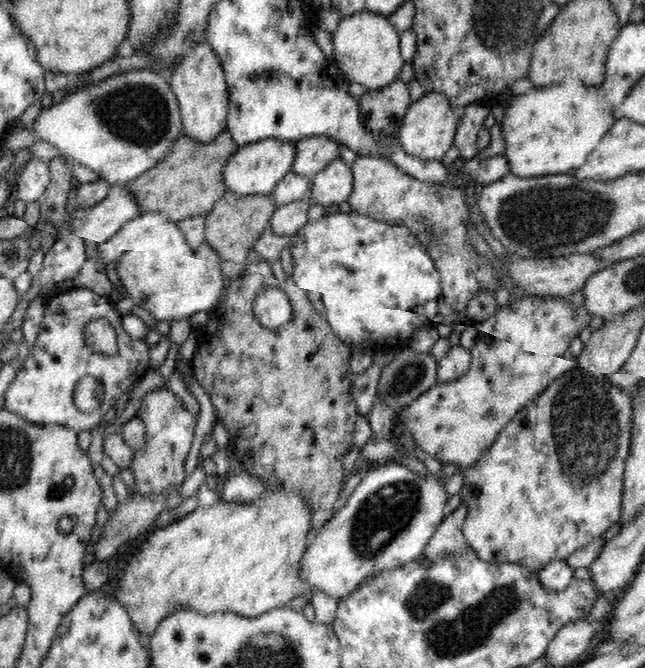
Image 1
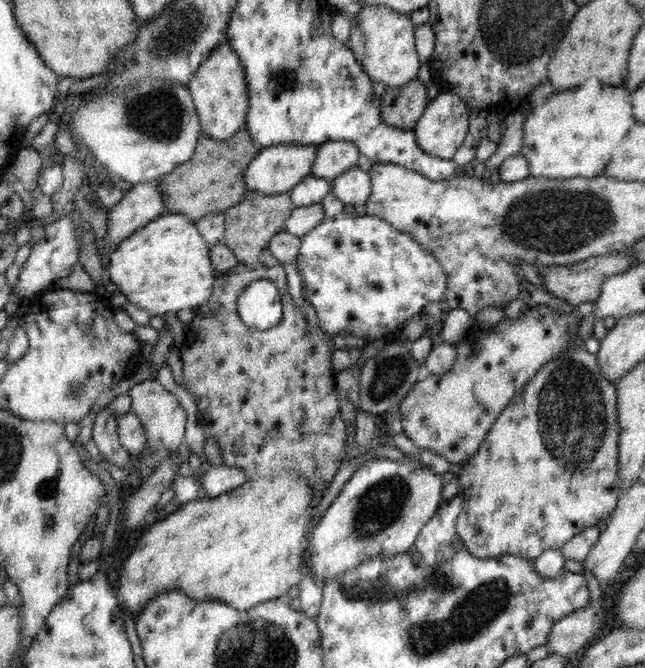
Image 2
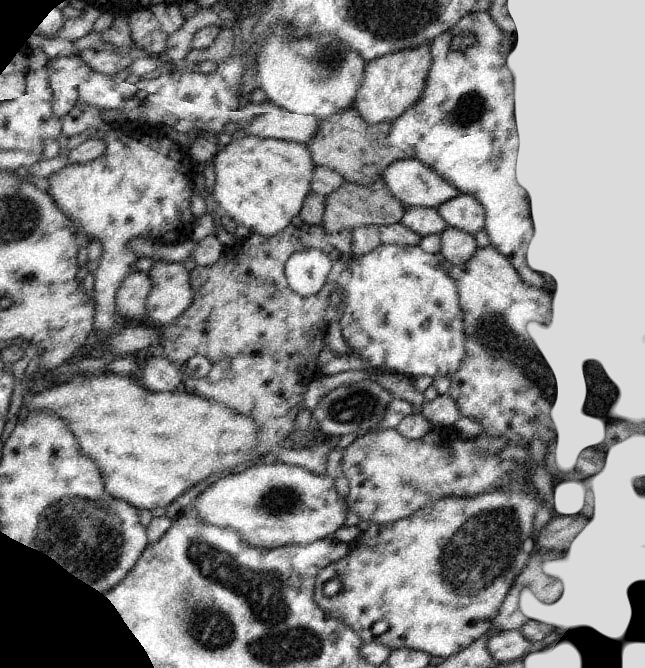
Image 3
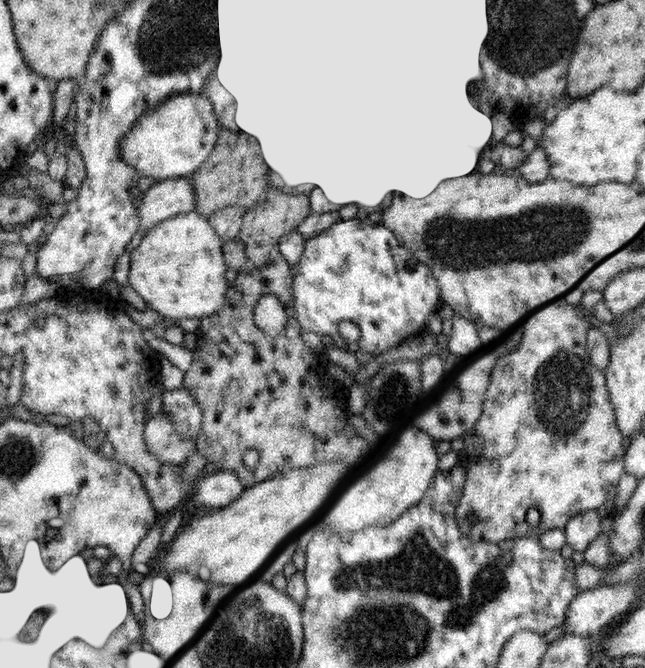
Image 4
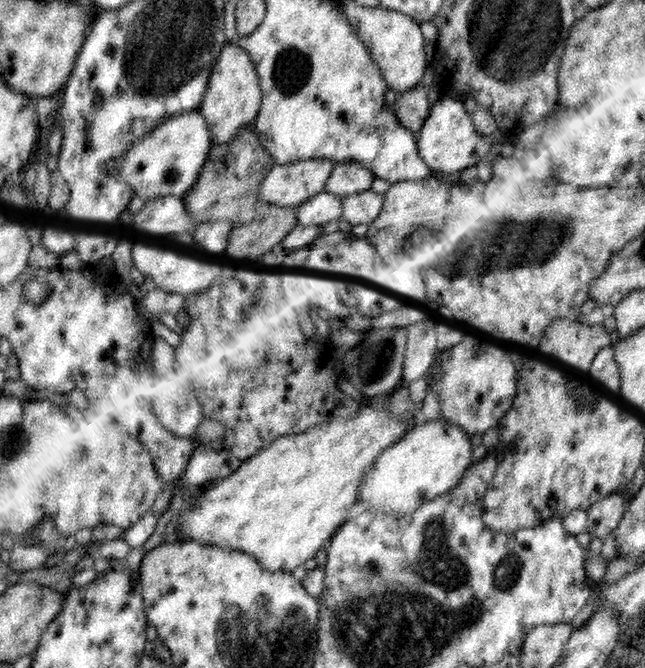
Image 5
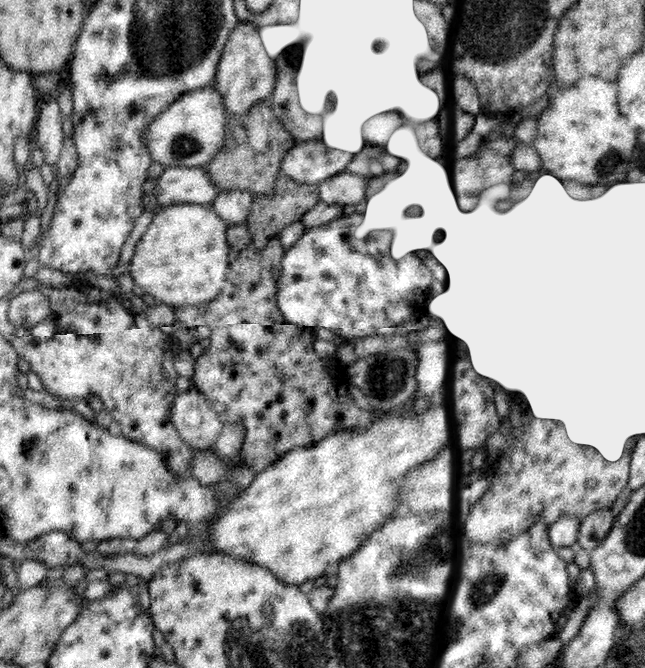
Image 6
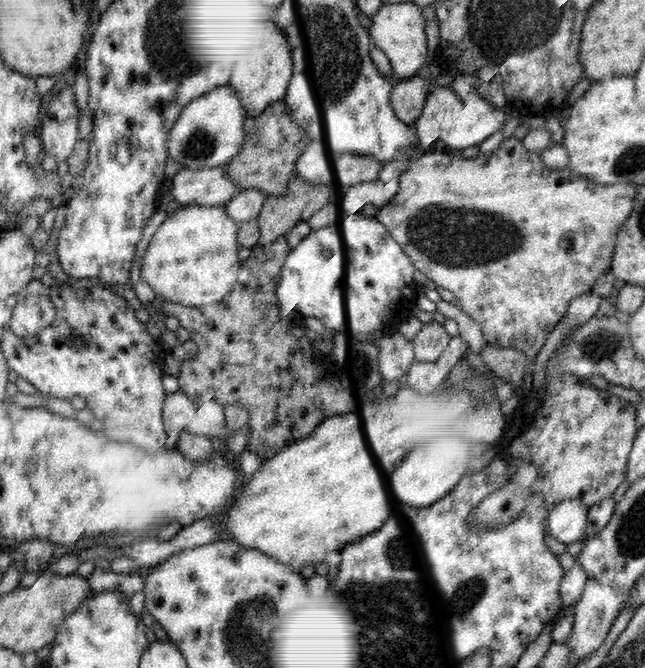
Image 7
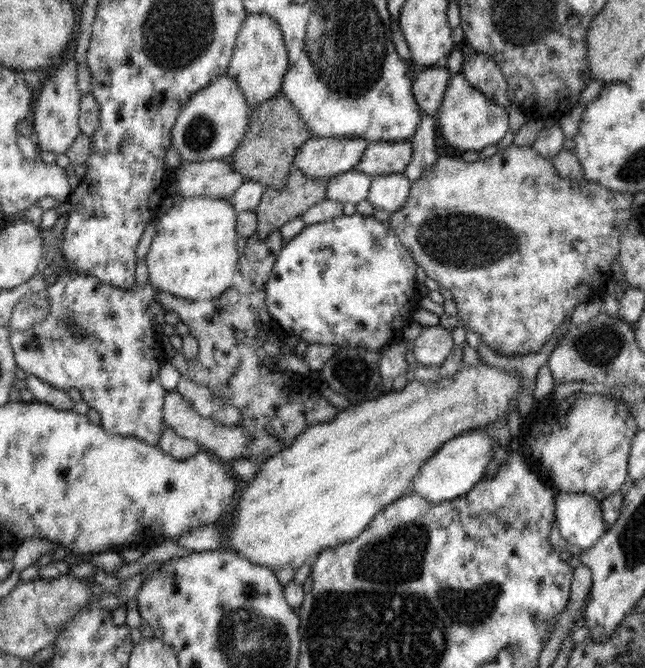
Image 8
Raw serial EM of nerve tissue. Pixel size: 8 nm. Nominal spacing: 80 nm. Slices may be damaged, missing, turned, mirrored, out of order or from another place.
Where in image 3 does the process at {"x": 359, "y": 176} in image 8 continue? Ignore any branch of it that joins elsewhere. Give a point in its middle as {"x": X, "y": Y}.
{"x": 424, "y": 223}

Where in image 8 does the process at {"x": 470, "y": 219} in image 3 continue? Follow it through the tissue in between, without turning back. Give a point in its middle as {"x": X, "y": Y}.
{"x": 382, "y": 159}

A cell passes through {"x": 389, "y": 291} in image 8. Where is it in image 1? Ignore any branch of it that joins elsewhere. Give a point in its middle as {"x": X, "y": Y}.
{"x": 356, "y": 276}

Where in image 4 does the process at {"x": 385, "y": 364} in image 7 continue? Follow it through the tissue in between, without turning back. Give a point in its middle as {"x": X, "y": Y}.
{"x": 432, "y": 370}

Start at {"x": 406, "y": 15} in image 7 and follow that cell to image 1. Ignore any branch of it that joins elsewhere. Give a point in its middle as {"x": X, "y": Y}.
{"x": 366, "y": 47}

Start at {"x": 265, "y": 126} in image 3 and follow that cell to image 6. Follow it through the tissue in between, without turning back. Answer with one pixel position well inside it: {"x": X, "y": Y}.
{"x": 178, "y": 186}

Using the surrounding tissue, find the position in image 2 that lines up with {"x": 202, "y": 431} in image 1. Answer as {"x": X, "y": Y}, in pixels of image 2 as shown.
{"x": 189, "y": 428}

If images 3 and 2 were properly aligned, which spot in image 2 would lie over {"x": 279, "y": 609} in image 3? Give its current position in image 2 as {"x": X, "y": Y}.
{"x": 454, "y": 582}

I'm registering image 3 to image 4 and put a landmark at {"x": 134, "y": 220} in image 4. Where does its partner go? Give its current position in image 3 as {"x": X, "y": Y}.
{"x": 263, "y": 121}

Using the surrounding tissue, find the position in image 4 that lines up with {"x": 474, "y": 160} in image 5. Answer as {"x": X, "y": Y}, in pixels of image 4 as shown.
{"x": 490, "y": 151}

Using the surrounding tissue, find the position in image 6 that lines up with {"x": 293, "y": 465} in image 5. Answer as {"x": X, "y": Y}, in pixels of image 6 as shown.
{"x": 305, "y": 479}

